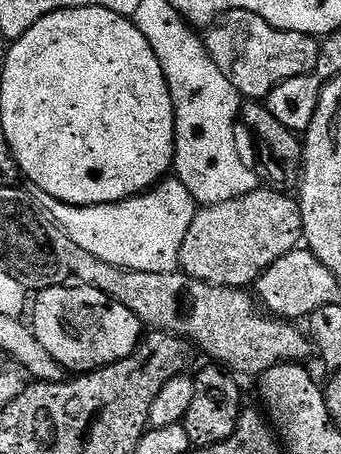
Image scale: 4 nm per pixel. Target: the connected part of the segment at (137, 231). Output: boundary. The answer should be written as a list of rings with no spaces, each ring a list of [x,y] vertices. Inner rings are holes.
[[[176,179],[162,180],[148,193],[129,197],[125,201],[116,201],[114,205],[65,205],[59,199],[43,192],[38,192],[35,200],[46,214],[65,230],[68,237],[75,239],[75,243],[79,243],[83,251],[91,251],[95,259],[103,259],[103,263],[111,263],[124,270],[151,271],[152,273],[171,273],[178,268],[183,239],[187,239],[187,231],[199,208],[191,191],[187,191],[187,187],[183,187],[183,183]]]

